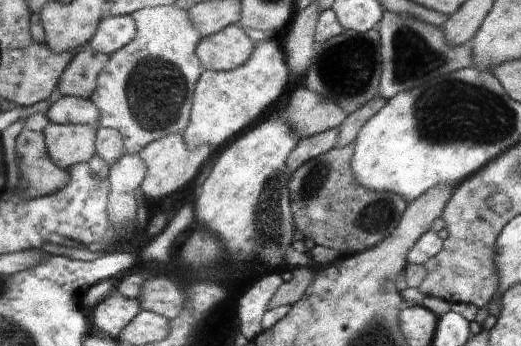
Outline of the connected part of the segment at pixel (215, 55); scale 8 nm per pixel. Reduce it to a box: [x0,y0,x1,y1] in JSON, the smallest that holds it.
[196,24,254,71]

